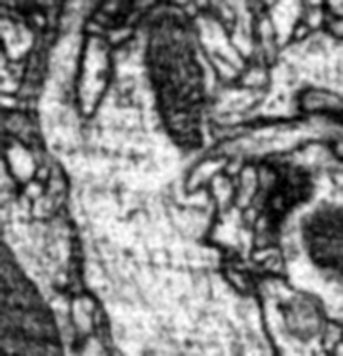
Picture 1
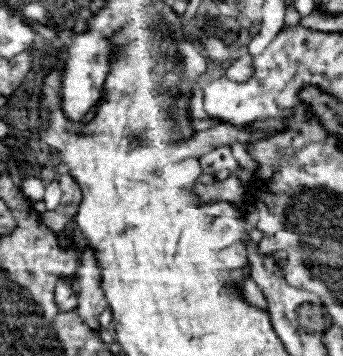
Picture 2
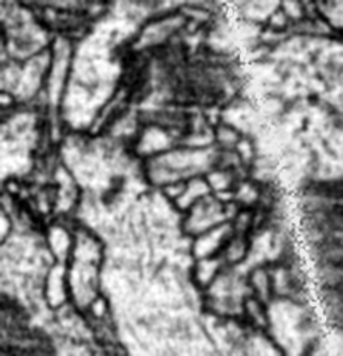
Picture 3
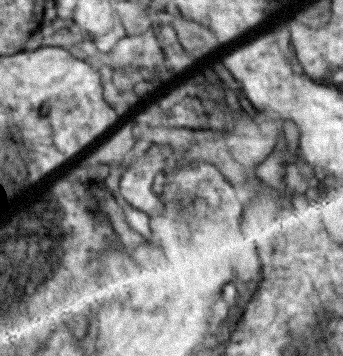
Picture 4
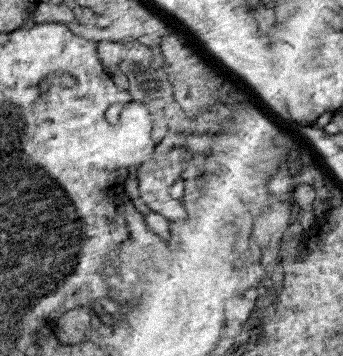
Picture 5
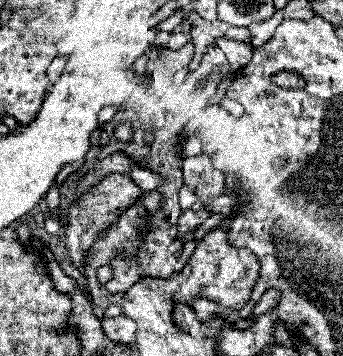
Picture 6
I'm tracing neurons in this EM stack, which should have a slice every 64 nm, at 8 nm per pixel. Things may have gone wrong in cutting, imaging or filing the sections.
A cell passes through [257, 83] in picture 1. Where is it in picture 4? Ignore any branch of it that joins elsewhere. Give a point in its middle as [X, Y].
[112, 96]

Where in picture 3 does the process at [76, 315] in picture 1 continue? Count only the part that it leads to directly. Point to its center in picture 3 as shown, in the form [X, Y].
[83, 273]

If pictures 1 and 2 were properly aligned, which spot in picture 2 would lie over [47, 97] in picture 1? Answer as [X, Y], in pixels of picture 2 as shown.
[39, 98]

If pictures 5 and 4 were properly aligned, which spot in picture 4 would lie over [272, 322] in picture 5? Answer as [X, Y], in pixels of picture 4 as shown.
[253, 318]

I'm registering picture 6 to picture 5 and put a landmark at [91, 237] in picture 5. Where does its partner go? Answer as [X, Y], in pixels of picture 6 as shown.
[266, 241]

